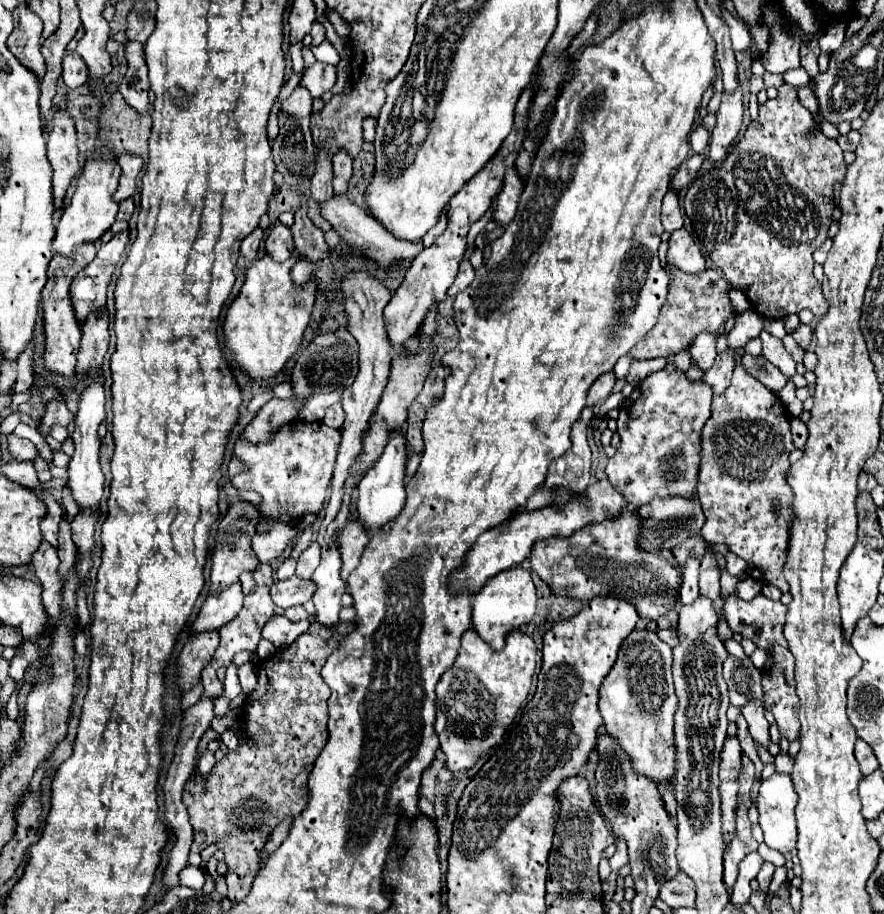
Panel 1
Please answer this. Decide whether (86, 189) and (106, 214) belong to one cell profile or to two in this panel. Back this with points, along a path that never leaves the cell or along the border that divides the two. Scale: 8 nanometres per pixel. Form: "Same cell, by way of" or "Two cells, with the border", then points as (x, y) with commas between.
Same cell, by way of (94, 202)

